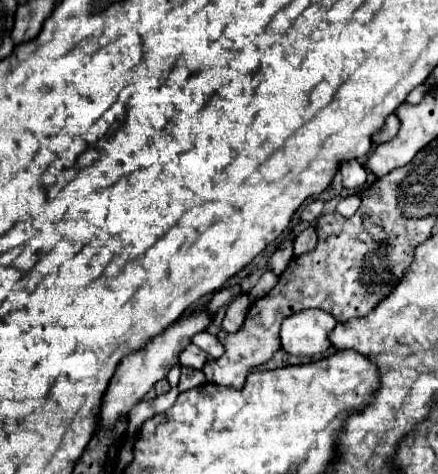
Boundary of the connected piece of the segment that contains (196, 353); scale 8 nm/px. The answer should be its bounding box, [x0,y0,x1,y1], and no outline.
[179,344,207,368]

